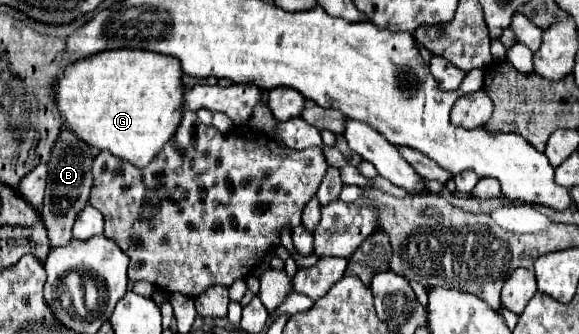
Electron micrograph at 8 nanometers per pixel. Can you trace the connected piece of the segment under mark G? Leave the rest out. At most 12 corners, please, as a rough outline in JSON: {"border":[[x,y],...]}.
{"border":[[100,52],[54,96],[92,148],[144,168],[184,116],[180,60]]}

